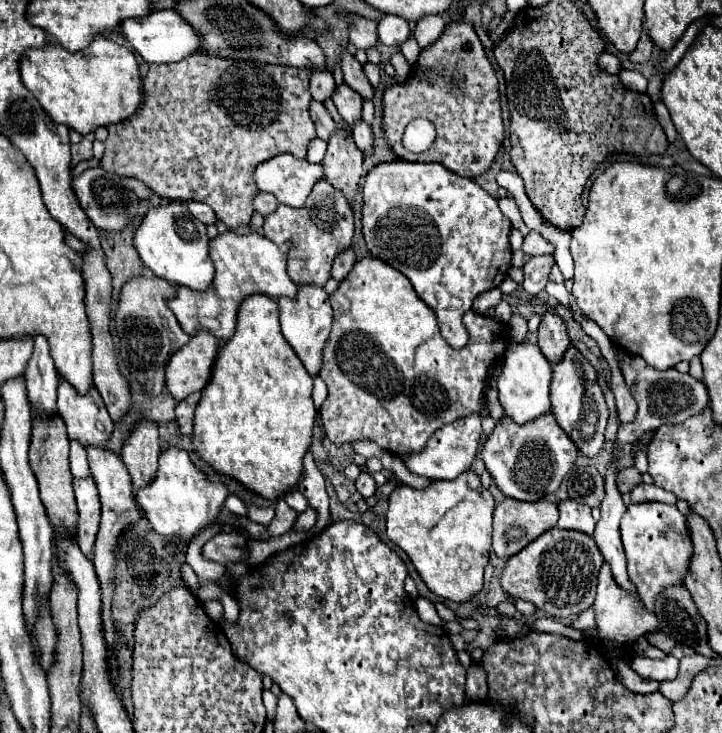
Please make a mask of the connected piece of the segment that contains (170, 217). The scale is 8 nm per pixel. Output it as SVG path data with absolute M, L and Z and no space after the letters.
M170 201L168 205L160 205L160 207L150 207L142 225L136 229L134 233L134 245L140 253L140 259L144 261L144 265L156 275L166 279L168 283L172 283L174 287L192 287L196 291L204 291L206 287L210 287L212 279L214 279L214 263L210 259L208 253L208 243L210 237L206 235L206 225L202 221L198 221L186 207L186 203L180 201Z

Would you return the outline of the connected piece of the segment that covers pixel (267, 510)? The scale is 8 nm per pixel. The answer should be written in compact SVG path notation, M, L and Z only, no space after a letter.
M246 505L246 507L248 507L248 517L256 523L270 525L270 521L274 519L274 507L254 507L254 505Z

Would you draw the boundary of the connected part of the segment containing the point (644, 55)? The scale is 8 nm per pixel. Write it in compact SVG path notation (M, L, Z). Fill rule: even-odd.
M646 31L642 33L642 37L640 37L640 41L638 41L638 47L636 47L636 51L630 55L630 61L632 63L646 63L646 61L650 61L650 57L652 57L652 41L650 41L650 37L646 35Z

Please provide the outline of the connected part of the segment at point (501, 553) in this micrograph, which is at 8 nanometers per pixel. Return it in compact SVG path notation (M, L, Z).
M504 499L496 509L494 509L494 553L500 559L508 559L510 555L516 555L516 551L524 549L528 543L532 543L536 537L540 537L544 531L556 527L560 513L556 503L548 501L536 501L536 503L526 503L526 501L514 501L514 499Z

